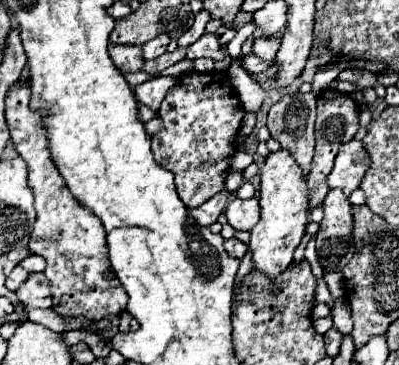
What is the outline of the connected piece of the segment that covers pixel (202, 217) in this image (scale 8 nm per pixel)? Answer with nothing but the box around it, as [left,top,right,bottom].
[189,191,229,227]

